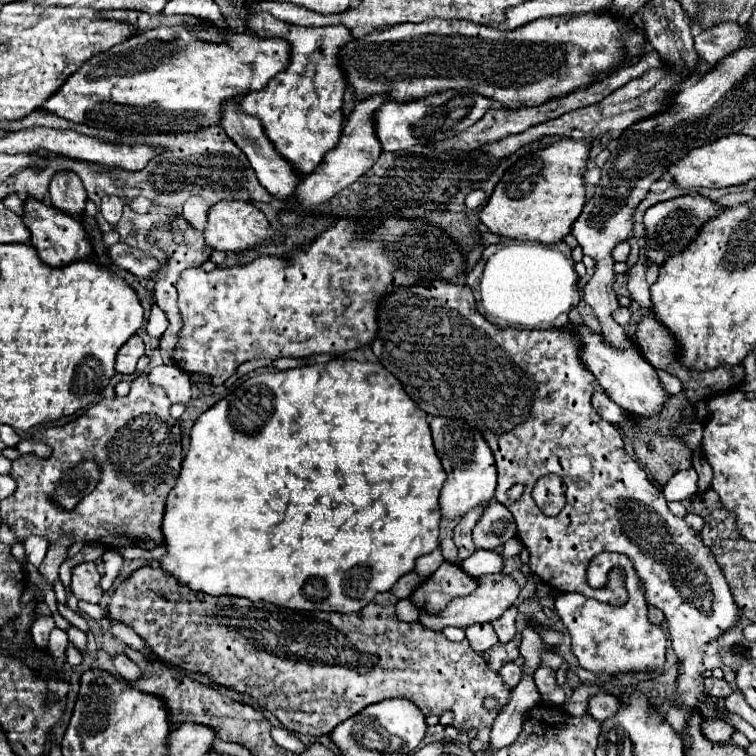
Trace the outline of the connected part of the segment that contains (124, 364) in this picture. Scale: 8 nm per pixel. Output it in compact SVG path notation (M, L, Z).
M132 336L120 350L116 356L116 370L120 374L134 374L136 372L136 362L138 358L144 354L144 342L140 336Z

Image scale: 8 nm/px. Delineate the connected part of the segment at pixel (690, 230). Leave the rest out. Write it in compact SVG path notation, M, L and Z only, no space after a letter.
M698 194L672 198L672 200L666 200L666 202L660 202L660 204L654 204L652 208L648 208L644 214L644 226L646 226L646 238L648 238L648 248L646 248L648 264L650 262L662 264L672 254L682 252L696 238L700 226L706 220L714 218L720 210L724 210L724 208Z

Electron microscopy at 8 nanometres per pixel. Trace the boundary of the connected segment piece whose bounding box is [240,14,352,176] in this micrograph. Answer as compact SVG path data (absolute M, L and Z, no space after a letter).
M248 14L244 26L260 38L286 38L290 42L290 66L286 66L282 74L276 74L266 84L266 90L246 94L240 106L246 114L262 120L264 132L276 150L300 176L306 176L322 162L324 154L338 144L342 134L346 78L342 78L342 70L338 70L338 50L350 42L352 32L346 26L326 26L306 32L306 28L278 22L268 14Z

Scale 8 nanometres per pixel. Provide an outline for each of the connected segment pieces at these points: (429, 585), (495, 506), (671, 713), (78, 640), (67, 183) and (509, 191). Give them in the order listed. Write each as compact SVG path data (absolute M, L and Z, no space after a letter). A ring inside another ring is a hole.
M444 562L426 582L418 586L418 590L414 590L410 600L418 610L440 612L442 608L448 606L452 598L472 594L476 584L478 582L470 574L466 574L460 566ZM458 584L464 584L464 588Z
M490 500L484 506L484 514L478 520L478 526L474 526L472 536L476 548L494 550L508 542L510 538L516 538L514 516L498 500Z
M670 706L666 720L674 726L676 732L684 732L686 730L686 710L678 710L678 706Z
M70 628L68 630L68 638L70 638L70 644L80 652L80 654L86 654L86 634L78 628Z
M60 172L50 184L50 198L56 210L72 216L82 216L86 206L86 190L74 172Z
M560 140L552 146L520 158L498 182L478 218L496 236L512 240L536 240L558 244L570 234L572 224L584 208L584 170L590 158L586 142Z

